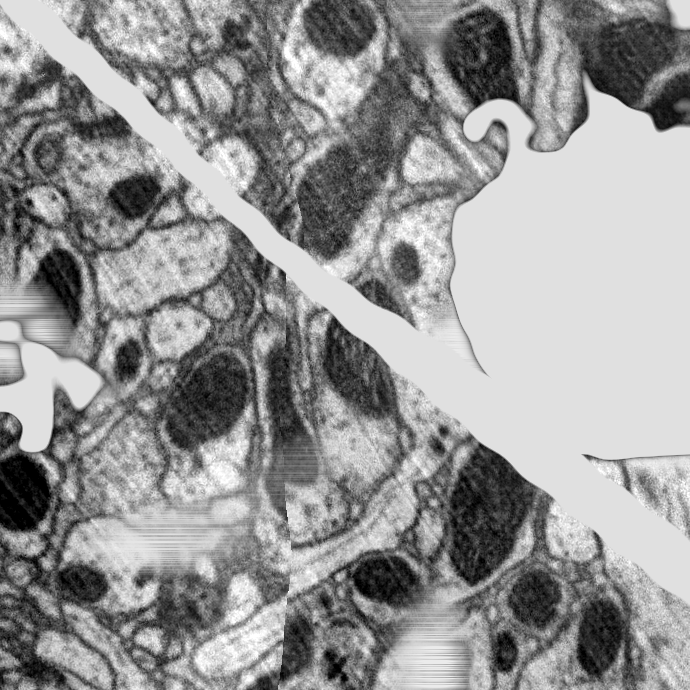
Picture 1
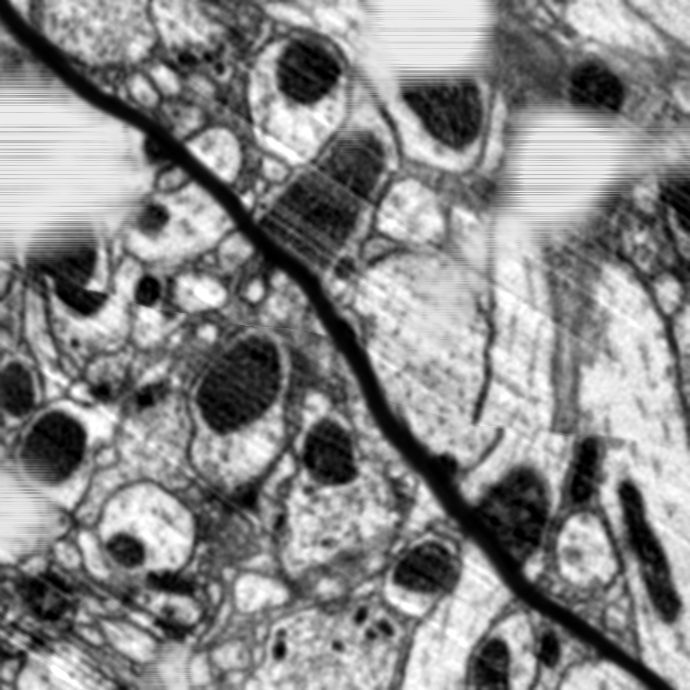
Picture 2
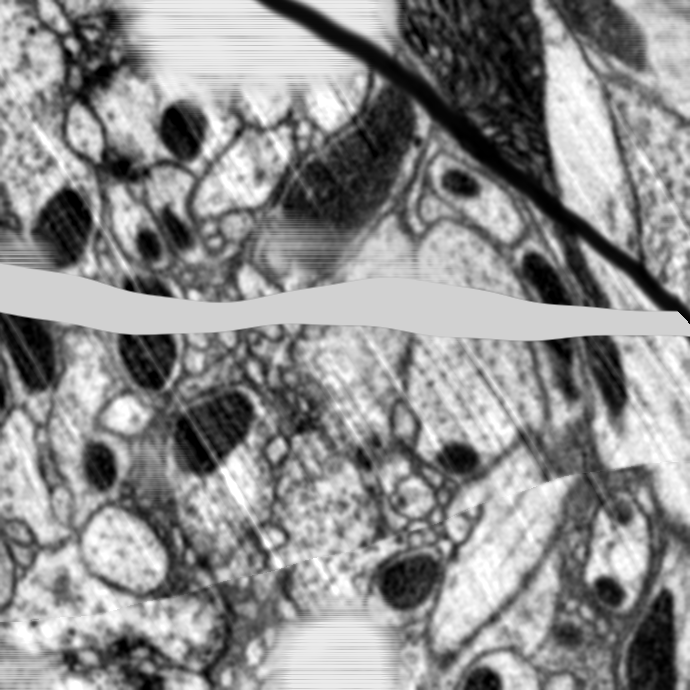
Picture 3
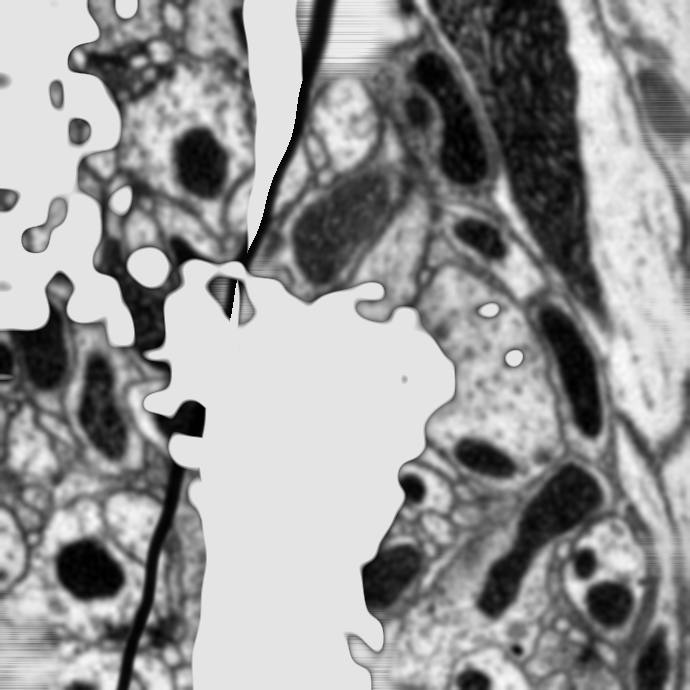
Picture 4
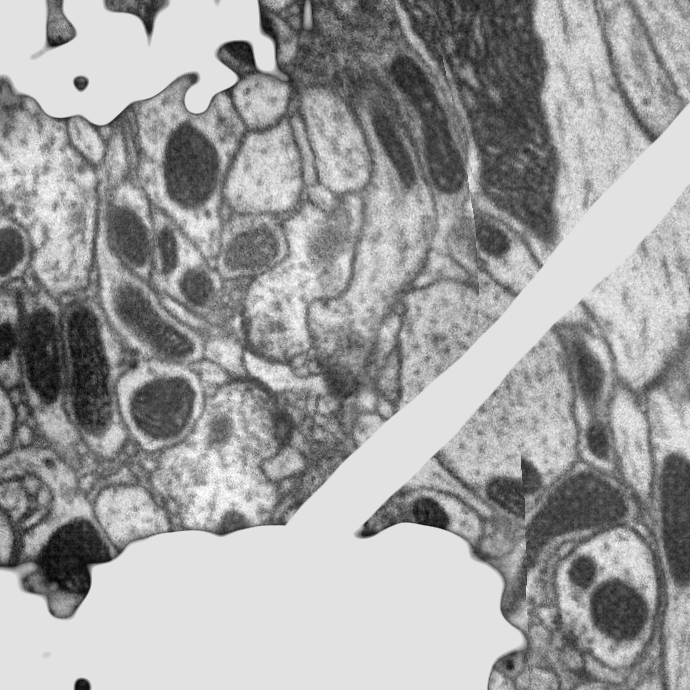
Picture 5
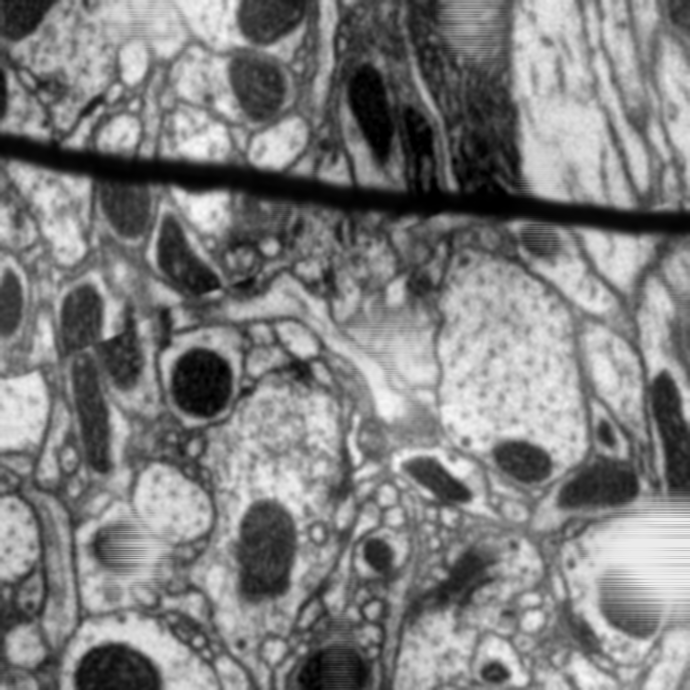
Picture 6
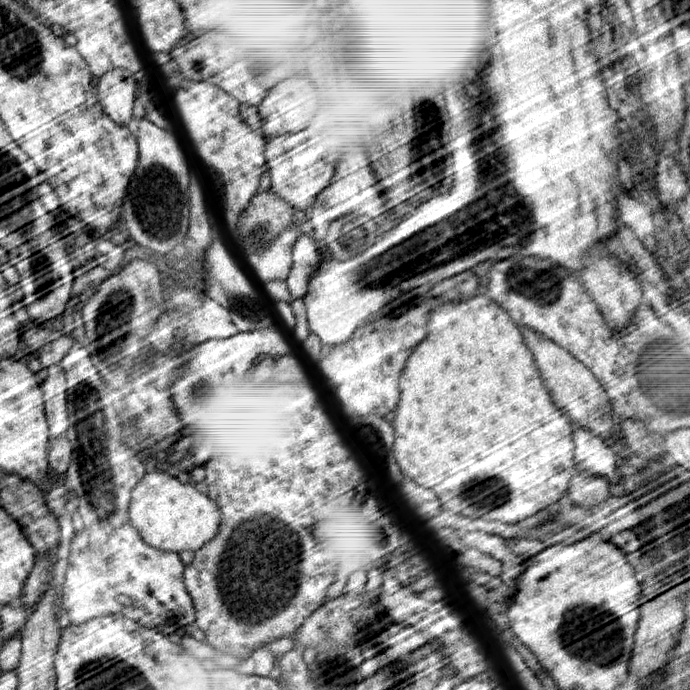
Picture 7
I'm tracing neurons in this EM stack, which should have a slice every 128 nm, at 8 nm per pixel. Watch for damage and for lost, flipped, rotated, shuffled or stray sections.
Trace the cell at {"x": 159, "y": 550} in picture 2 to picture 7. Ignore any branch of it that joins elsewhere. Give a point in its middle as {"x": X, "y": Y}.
{"x": 173, "y": 517}

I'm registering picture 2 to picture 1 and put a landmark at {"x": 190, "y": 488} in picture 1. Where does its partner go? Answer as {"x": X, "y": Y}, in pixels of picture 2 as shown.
{"x": 219, "y": 453}

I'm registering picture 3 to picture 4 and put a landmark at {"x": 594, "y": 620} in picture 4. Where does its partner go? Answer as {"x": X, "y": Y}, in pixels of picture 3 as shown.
{"x": 605, "y": 625}

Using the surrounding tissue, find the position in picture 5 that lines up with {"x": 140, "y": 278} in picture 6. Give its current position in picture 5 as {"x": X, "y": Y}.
{"x": 141, "y": 297}

